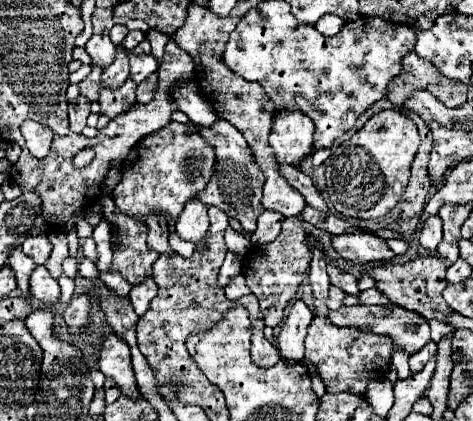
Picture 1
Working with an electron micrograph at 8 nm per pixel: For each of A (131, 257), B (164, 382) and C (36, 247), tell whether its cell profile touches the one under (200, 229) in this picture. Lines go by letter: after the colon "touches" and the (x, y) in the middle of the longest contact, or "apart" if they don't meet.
A: apart
B: touches (208, 229)
C: apart

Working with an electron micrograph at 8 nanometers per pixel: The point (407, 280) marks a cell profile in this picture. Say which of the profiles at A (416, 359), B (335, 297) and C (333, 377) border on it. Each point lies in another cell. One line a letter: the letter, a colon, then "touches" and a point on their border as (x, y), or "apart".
A: apart
B: apart
C: apart

